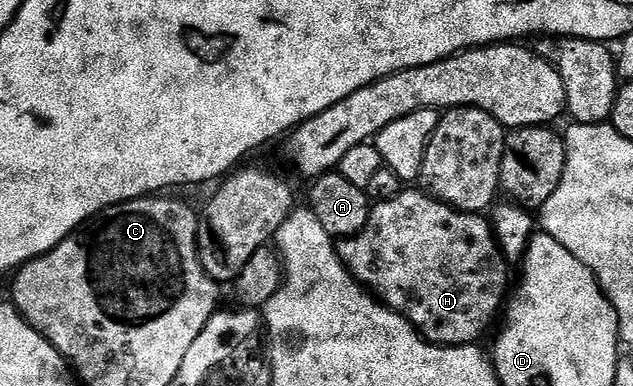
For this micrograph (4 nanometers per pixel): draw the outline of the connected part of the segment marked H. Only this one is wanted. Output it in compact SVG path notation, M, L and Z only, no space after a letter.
M405 189L398 193L398 197L394 197L390 201L382 201L375 204L365 227L357 235L350 235L347 239L339 240L338 250L340 252L340 260L344 262L346 269L364 288L375 295L377 300L382 301L385 307L389 307L391 311L396 311L404 319L407 319L429 343L438 343L442 347L466 347L475 344L483 337L484 330L495 321L496 314L498 314L498 319L502 308L505 306L506 296L509 294L509 260L505 259L504 252L497 245L496 234L492 231L492 224L483 214L460 211L457 207L451 207L442 201L438 201L433 195L428 194L423 189L415 190Z

